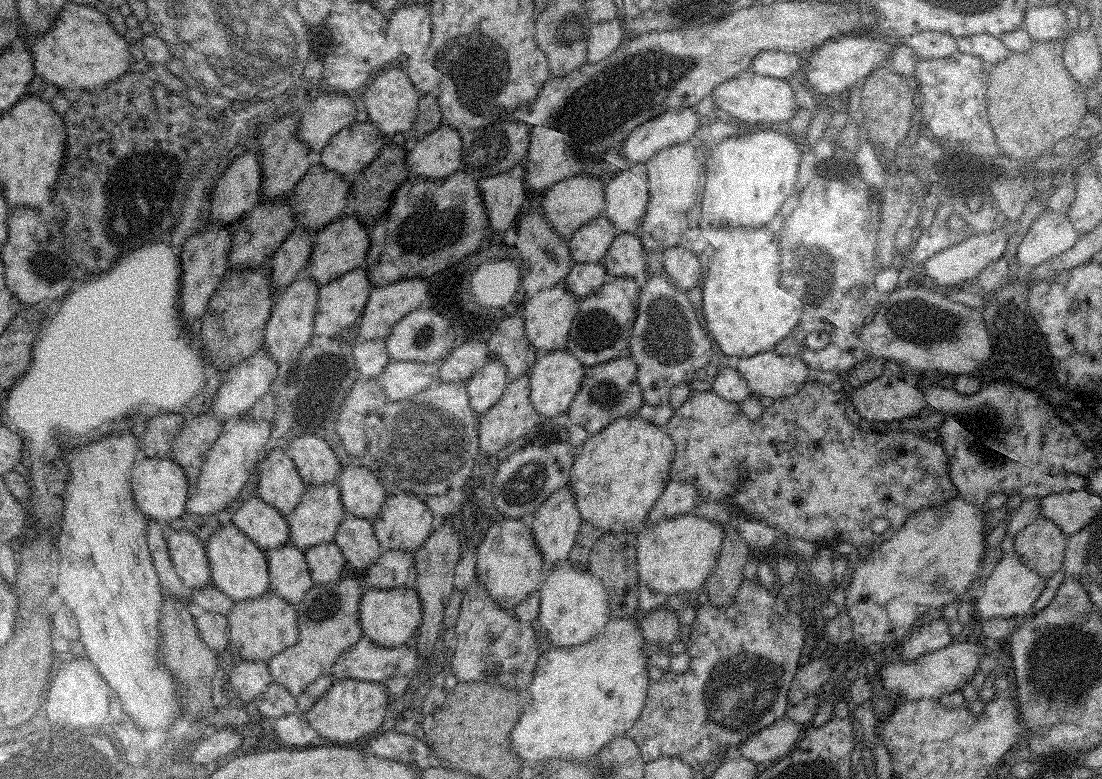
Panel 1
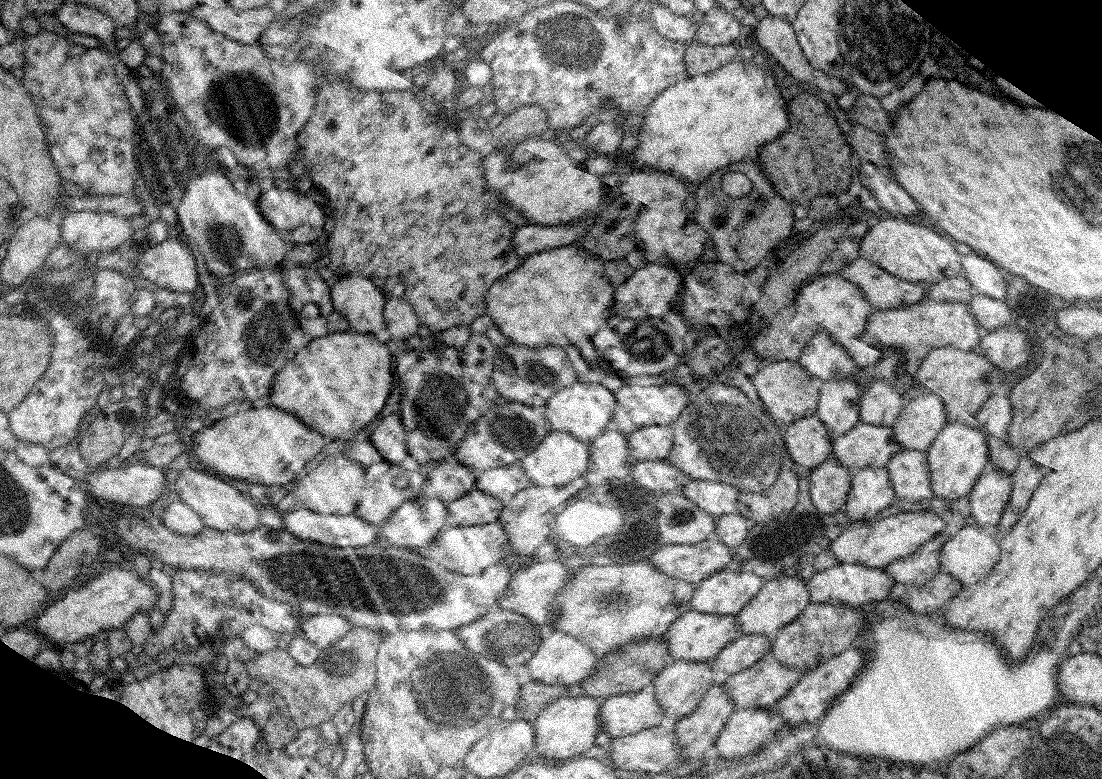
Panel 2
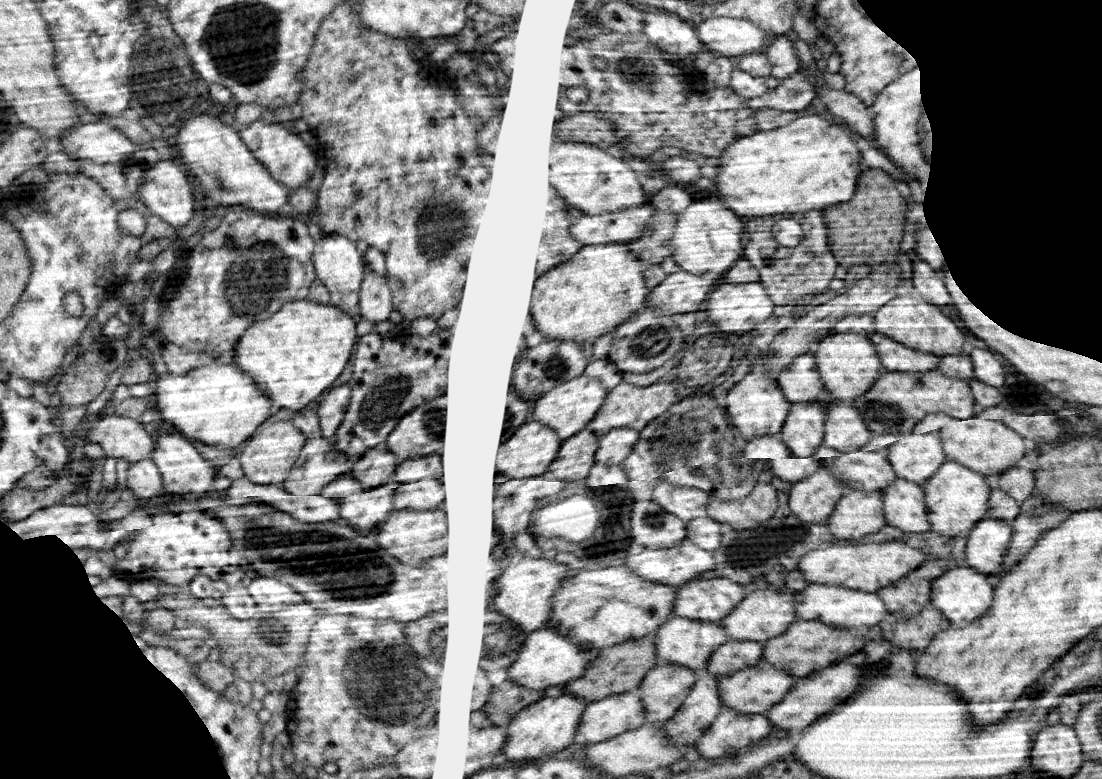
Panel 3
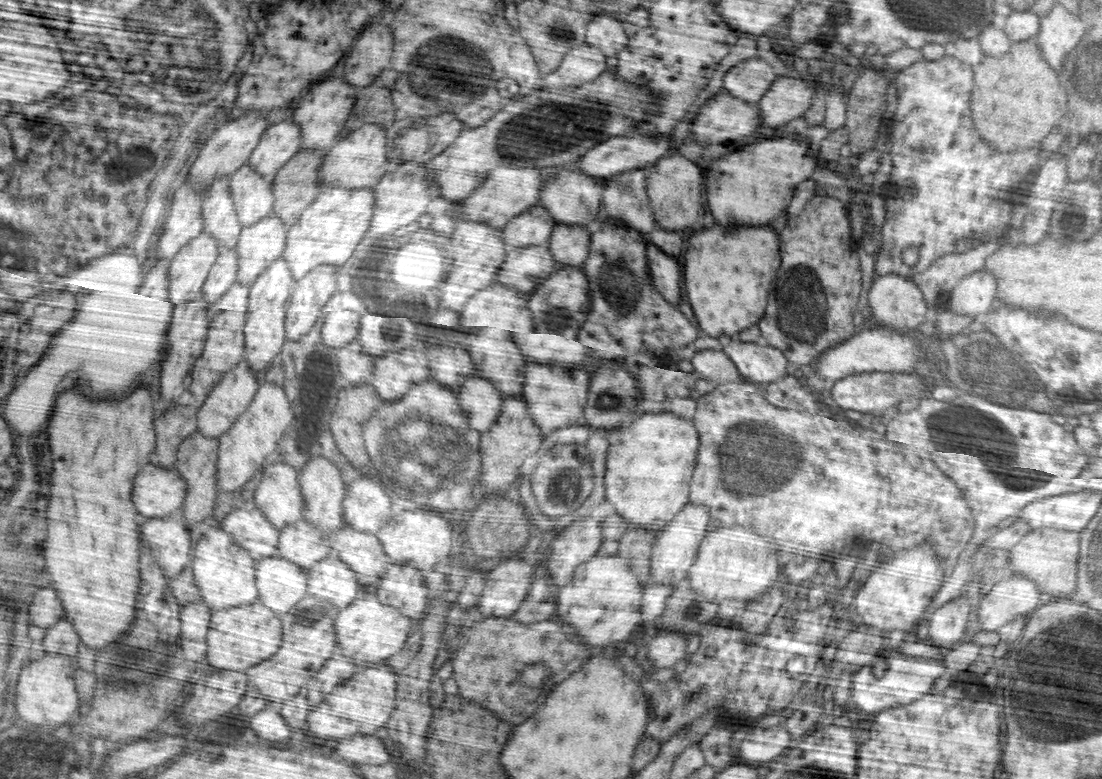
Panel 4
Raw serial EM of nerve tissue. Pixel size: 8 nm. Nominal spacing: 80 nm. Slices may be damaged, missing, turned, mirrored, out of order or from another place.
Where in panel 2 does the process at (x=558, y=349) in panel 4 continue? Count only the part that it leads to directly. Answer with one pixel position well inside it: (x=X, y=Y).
(x=561, y=458)

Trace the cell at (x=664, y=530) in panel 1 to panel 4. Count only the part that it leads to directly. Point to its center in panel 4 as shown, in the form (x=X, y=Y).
(x=731, y=563)

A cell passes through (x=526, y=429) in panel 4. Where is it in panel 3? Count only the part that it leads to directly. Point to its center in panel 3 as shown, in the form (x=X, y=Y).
(x=622, y=406)

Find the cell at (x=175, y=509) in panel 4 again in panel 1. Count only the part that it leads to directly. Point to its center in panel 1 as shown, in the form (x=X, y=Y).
(x=160, y=485)

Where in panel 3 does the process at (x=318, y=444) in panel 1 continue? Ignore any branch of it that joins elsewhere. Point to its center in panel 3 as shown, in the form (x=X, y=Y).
(x=812, y=498)

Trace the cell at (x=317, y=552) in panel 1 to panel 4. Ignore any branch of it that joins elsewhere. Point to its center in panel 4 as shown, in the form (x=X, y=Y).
(x=333, y=583)

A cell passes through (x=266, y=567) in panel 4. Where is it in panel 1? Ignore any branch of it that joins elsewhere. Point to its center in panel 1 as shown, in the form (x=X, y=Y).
(x=290, y=576)

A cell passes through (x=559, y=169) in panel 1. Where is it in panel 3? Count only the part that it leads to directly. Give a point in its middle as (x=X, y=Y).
(x=330, y=566)

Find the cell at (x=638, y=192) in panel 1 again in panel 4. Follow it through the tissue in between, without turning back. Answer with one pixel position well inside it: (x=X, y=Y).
(x=570, y=197)

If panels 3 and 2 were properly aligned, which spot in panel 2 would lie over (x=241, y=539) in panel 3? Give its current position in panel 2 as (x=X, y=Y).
(x=288, y=579)

